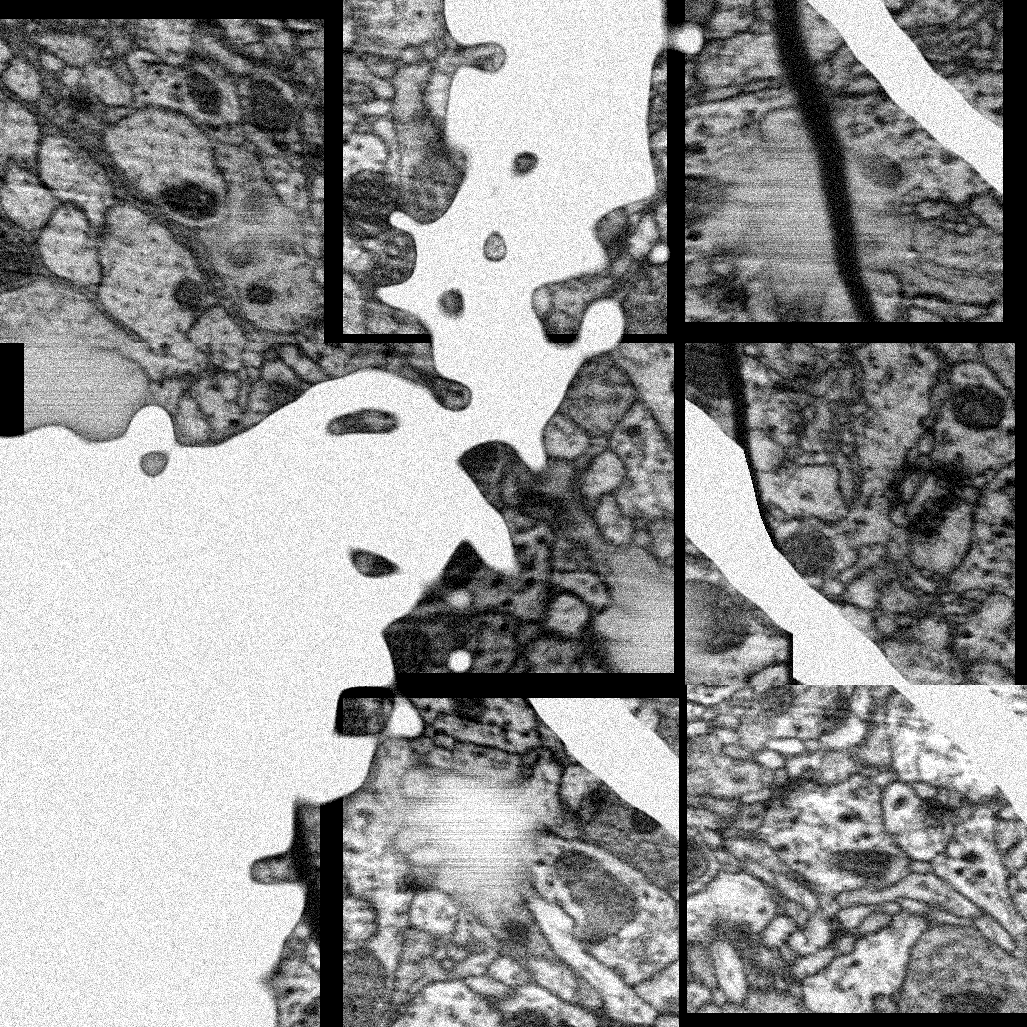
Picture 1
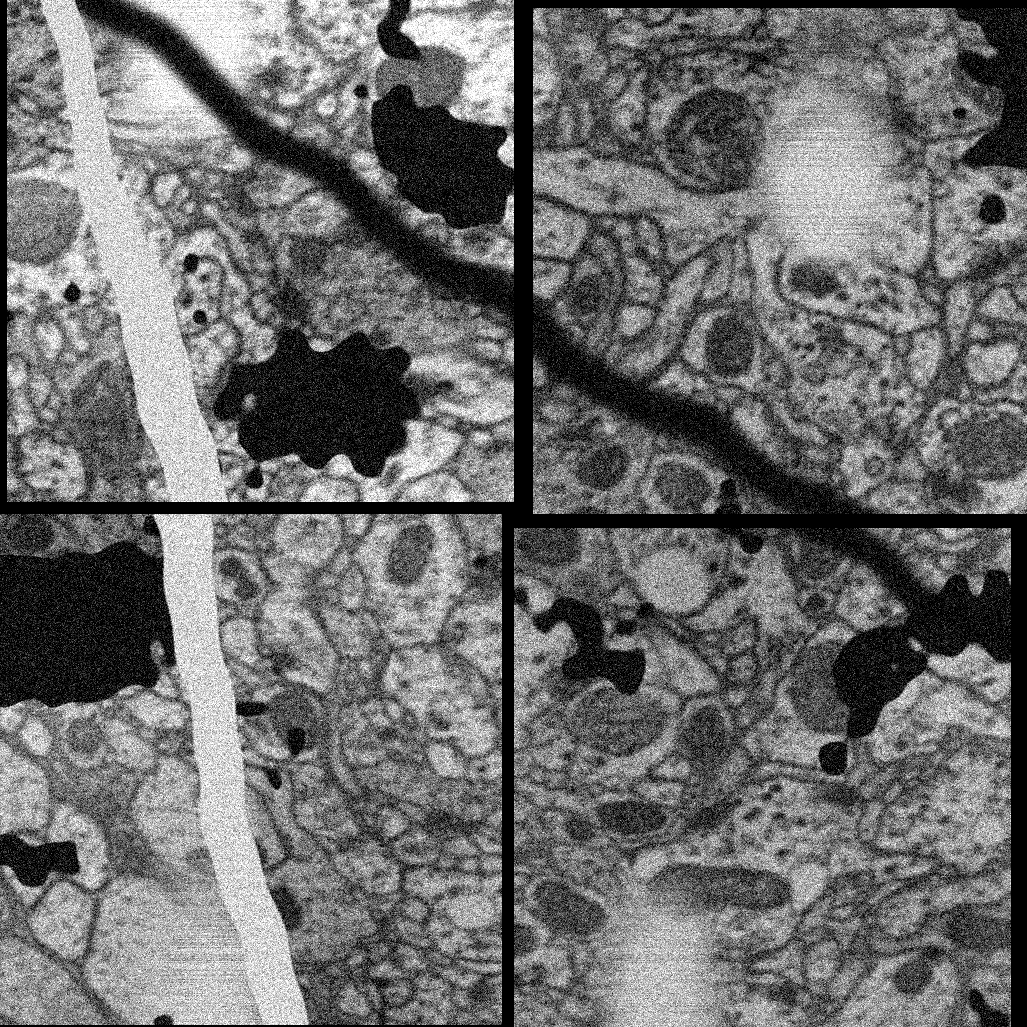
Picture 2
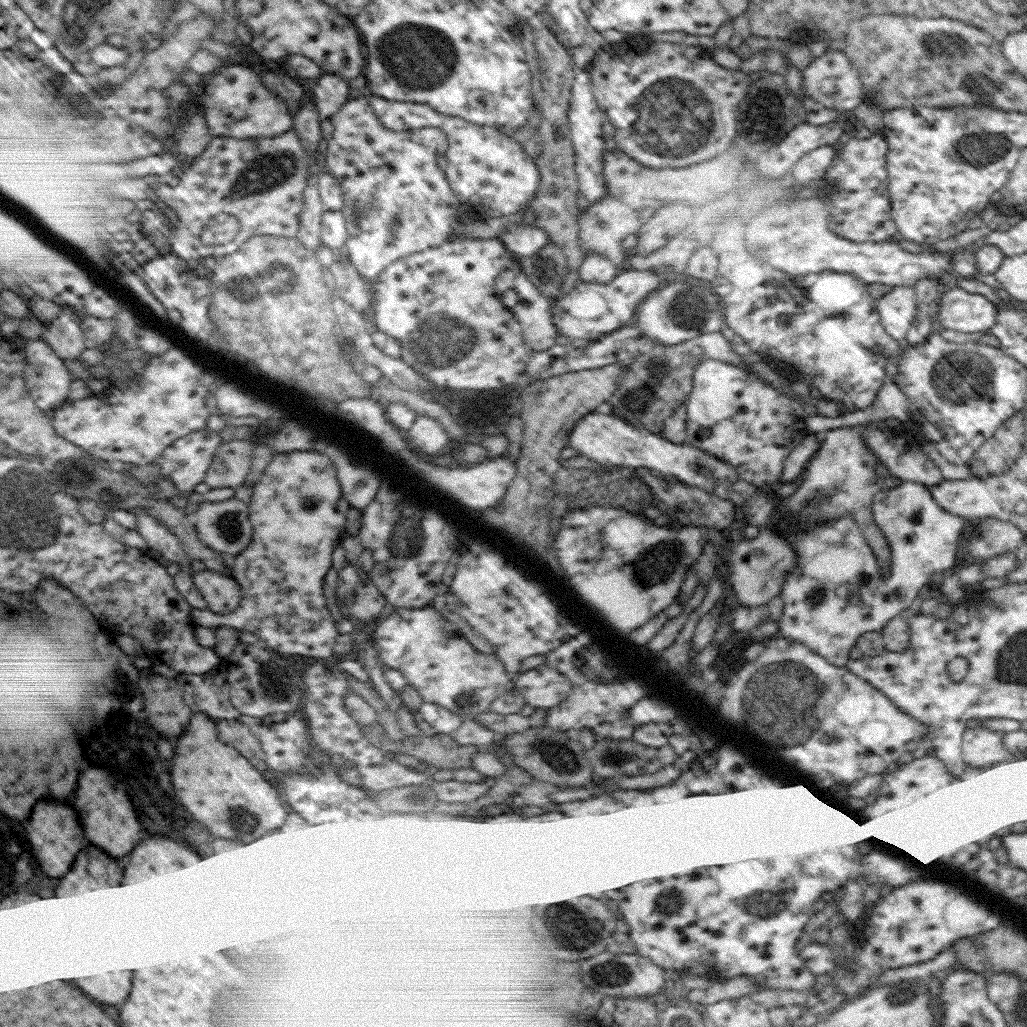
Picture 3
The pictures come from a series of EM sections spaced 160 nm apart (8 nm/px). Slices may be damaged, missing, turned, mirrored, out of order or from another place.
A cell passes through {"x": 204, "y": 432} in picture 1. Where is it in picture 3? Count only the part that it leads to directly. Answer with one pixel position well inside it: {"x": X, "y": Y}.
{"x": 510, "y": 581}

